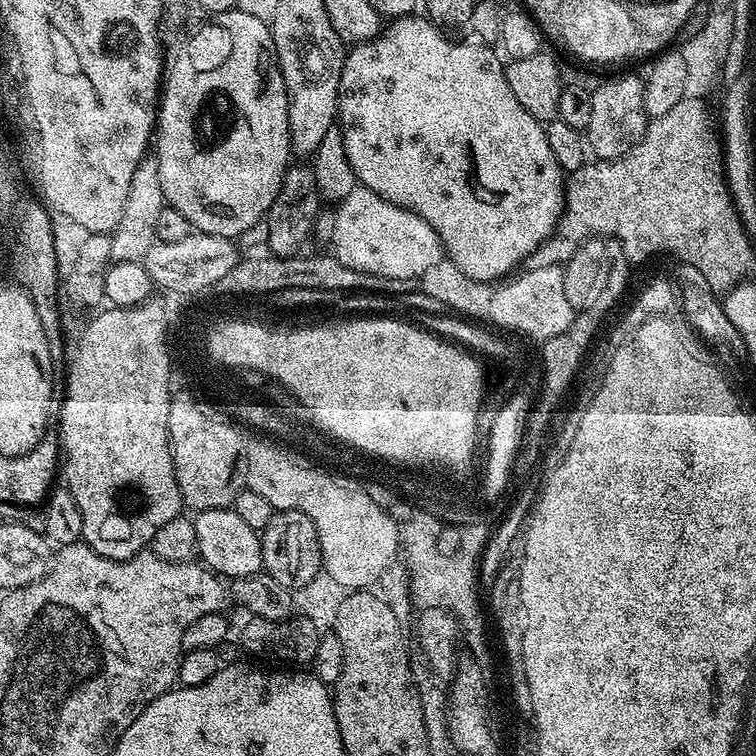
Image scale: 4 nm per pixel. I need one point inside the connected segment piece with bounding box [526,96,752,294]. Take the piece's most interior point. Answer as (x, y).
(669, 194)

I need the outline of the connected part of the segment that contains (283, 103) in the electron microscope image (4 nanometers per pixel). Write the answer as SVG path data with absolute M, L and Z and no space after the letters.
M240 11L215 13L177 50L176 57L173 60L171 57L170 67L167 69L166 79L162 84L162 95L154 129L154 155L158 162L158 182L162 182L165 205L178 210L178 214L182 214L186 218L186 222L192 224L195 231L229 238L239 238L246 230L250 230L250 226L254 226L258 221L267 217L274 198L278 198L282 178L290 166L288 156L293 155L290 122L288 121L286 82L282 82L282 70L278 66L269 21L265 17L263 20L262 17L255 16L252 12Z

